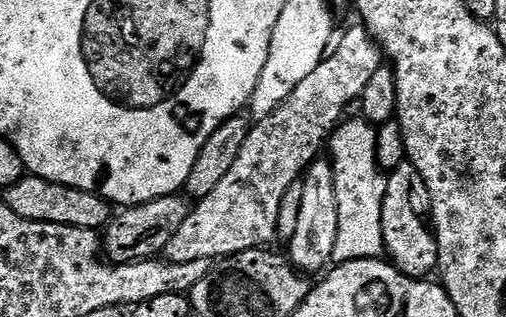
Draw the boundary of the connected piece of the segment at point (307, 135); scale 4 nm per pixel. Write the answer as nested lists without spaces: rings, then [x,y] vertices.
[[[356,26],[356,28],[349,29],[343,37],[341,36],[338,37],[333,51],[324,56],[317,70],[313,70],[309,78],[301,81],[297,90],[289,94],[286,102],[272,116],[266,116],[264,120],[258,121],[252,127],[233,166],[229,166],[229,174],[225,174],[221,182],[217,182],[217,187],[204,200],[198,201],[192,207],[185,222],[181,222],[181,230],[177,230],[177,234],[173,234],[173,238],[168,242],[165,256],[170,263],[188,264],[198,260],[226,258],[250,248],[263,248],[270,245],[267,243],[275,236],[275,223],[278,222],[279,211],[283,208],[283,195],[294,186],[295,179],[297,179],[297,184],[308,167],[315,163],[317,157],[322,153],[319,151],[322,148],[324,151],[333,129],[344,119],[343,111],[354,100],[356,103],[362,97],[365,86],[369,86],[371,79],[378,74],[380,68],[384,67],[384,53],[380,45],[372,40],[366,28]]]

